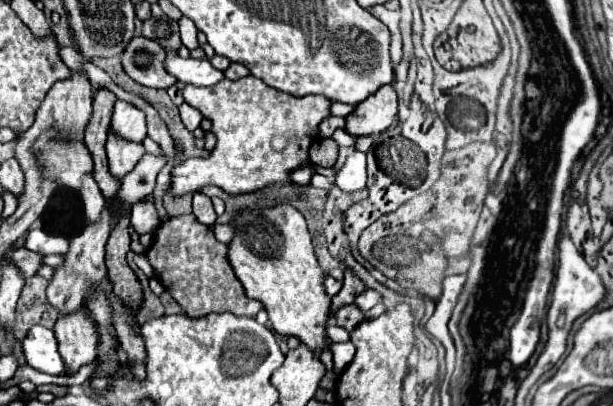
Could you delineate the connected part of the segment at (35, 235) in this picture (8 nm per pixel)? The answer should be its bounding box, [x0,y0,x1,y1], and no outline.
[24,228,68,254]

